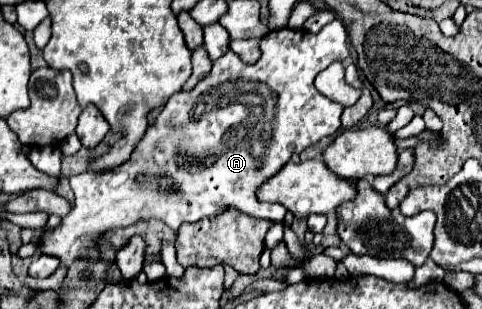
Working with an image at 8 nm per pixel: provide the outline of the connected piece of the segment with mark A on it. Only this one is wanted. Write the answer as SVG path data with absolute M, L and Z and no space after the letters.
M338 19L328 23L318 35L286 27L264 35L260 49L262 57L254 65L244 65L230 51L224 53L224 57L212 63L210 75L198 81L192 91L180 91L170 97L126 163L106 173L86 171L70 177L70 187L76 195L76 207L62 219L58 227L50 229L38 239L40 253L56 255L66 267L70 267L82 255L88 257L90 263L96 263L100 251L95 240L100 233L116 227L128 227L150 217L158 217L170 229L178 229L182 223L196 223L204 217L216 217L216 213L222 213L226 207L236 207L242 213L258 219L282 221L286 209L276 203L260 203L254 193L266 179L282 169L292 153L302 153L312 143L320 141L322 137L332 137L340 129L342 105L320 95L314 87L314 77L330 63L342 61L350 55L348 33Z

